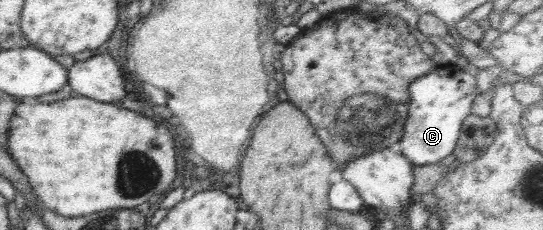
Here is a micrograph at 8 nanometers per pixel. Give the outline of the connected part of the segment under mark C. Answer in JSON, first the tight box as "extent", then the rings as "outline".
{"extent":[396,65,480,165],"outline":[[[455,65],[438,66],[437,72],[412,80],[408,93],[408,118],[404,123],[402,139],[396,143],[396,149],[414,165],[437,164],[453,154],[462,123],[466,116],[472,114],[472,104],[480,94],[476,76],[471,76],[469,72],[464,72]]]}

